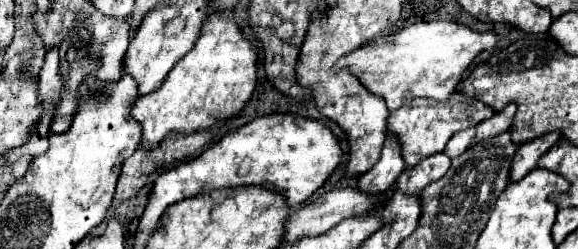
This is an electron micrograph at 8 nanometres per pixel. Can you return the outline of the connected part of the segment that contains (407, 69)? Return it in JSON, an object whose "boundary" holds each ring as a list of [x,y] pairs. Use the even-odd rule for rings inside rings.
{"boundary":[[[447,20],[417,22],[399,30],[397,34],[377,38],[375,42],[349,52],[335,64],[335,70],[351,70],[351,74],[363,82],[369,92],[385,100],[389,112],[395,112],[399,106],[407,104],[405,100],[419,96],[439,102],[447,100],[455,92],[457,84],[461,82],[459,76],[467,70],[473,58],[479,52],[493,48],[495,44],[497,34],[493,32],[479,34],[467,26]]]}

